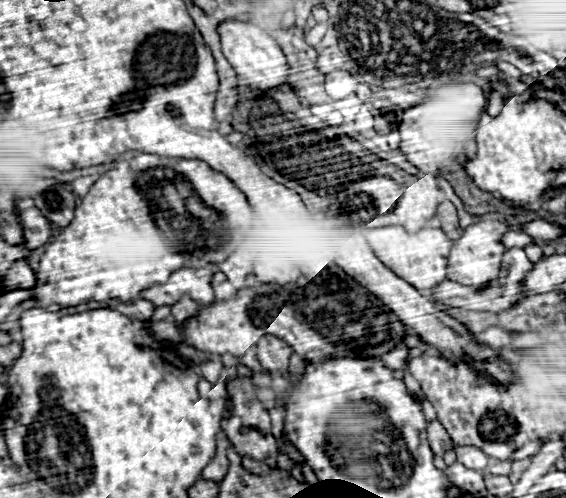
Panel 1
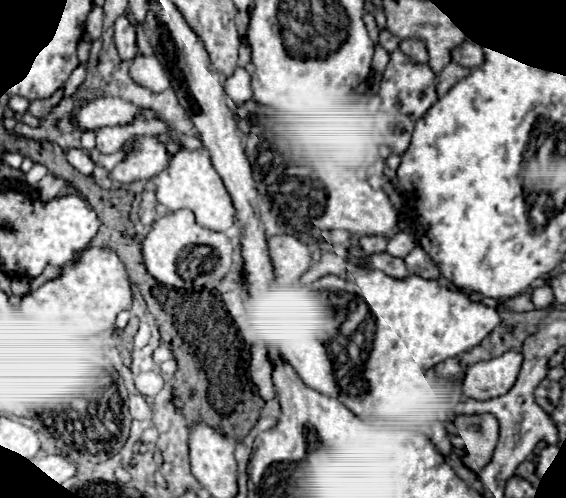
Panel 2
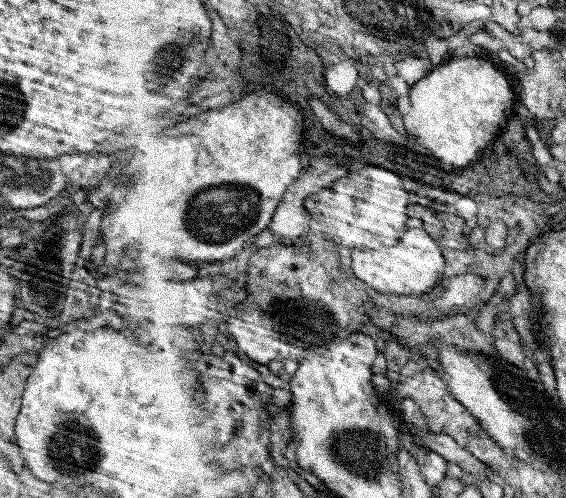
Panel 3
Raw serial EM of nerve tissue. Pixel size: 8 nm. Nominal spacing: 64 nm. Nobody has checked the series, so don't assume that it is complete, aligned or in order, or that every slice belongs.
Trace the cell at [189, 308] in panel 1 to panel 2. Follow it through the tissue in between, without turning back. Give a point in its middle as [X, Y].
[371, 243]

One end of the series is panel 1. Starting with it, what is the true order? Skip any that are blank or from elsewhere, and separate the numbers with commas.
1, 2, 3

